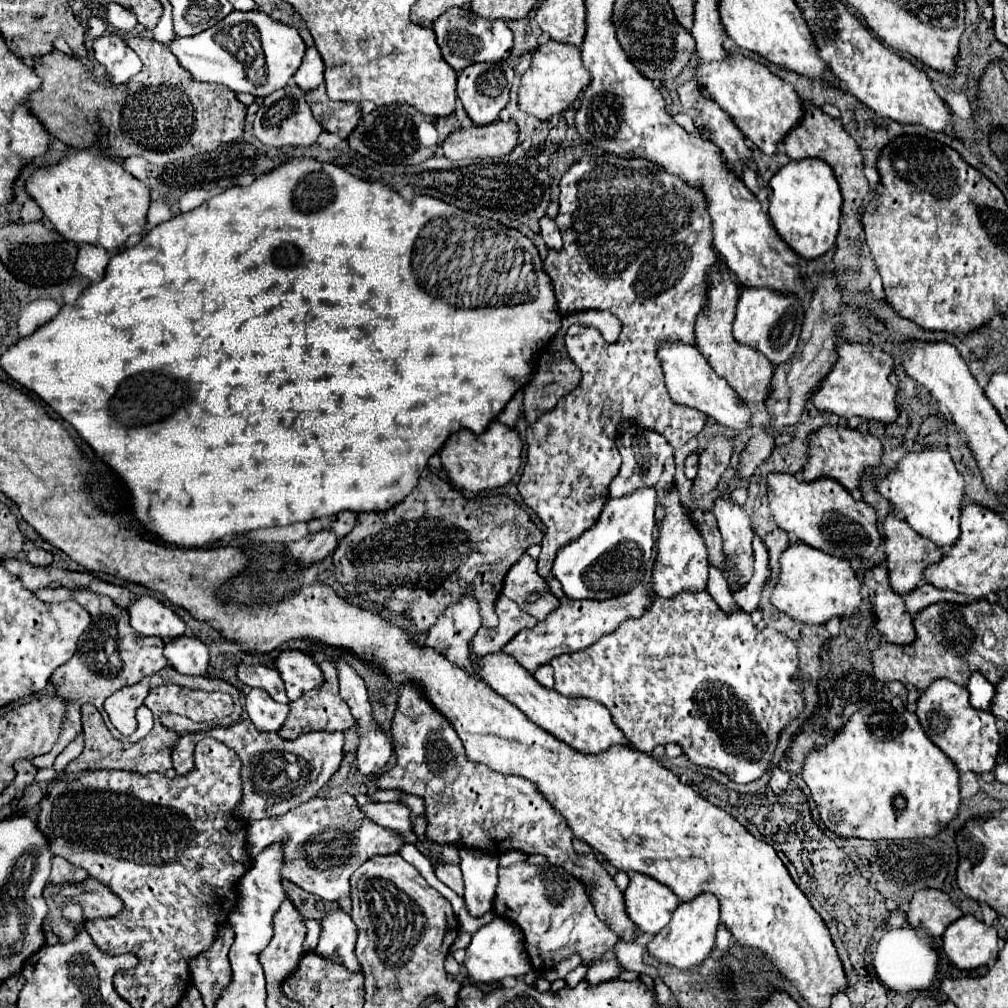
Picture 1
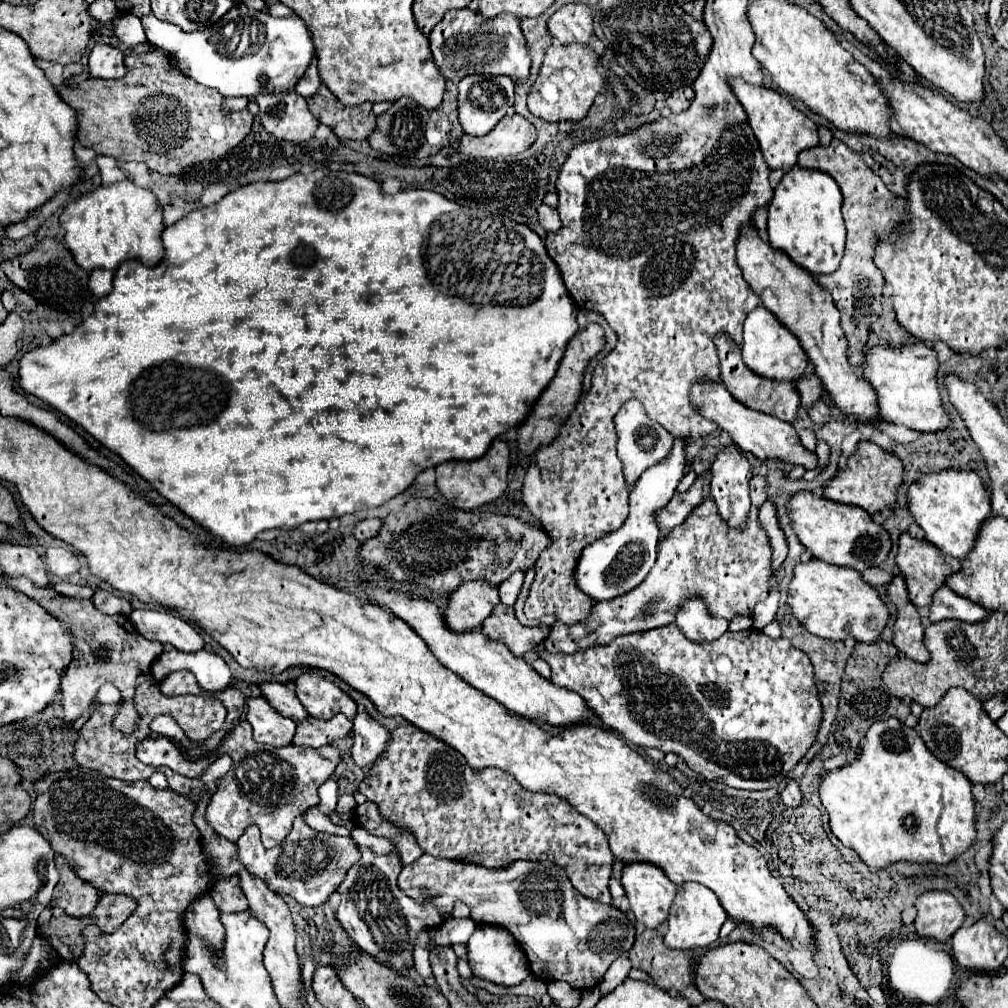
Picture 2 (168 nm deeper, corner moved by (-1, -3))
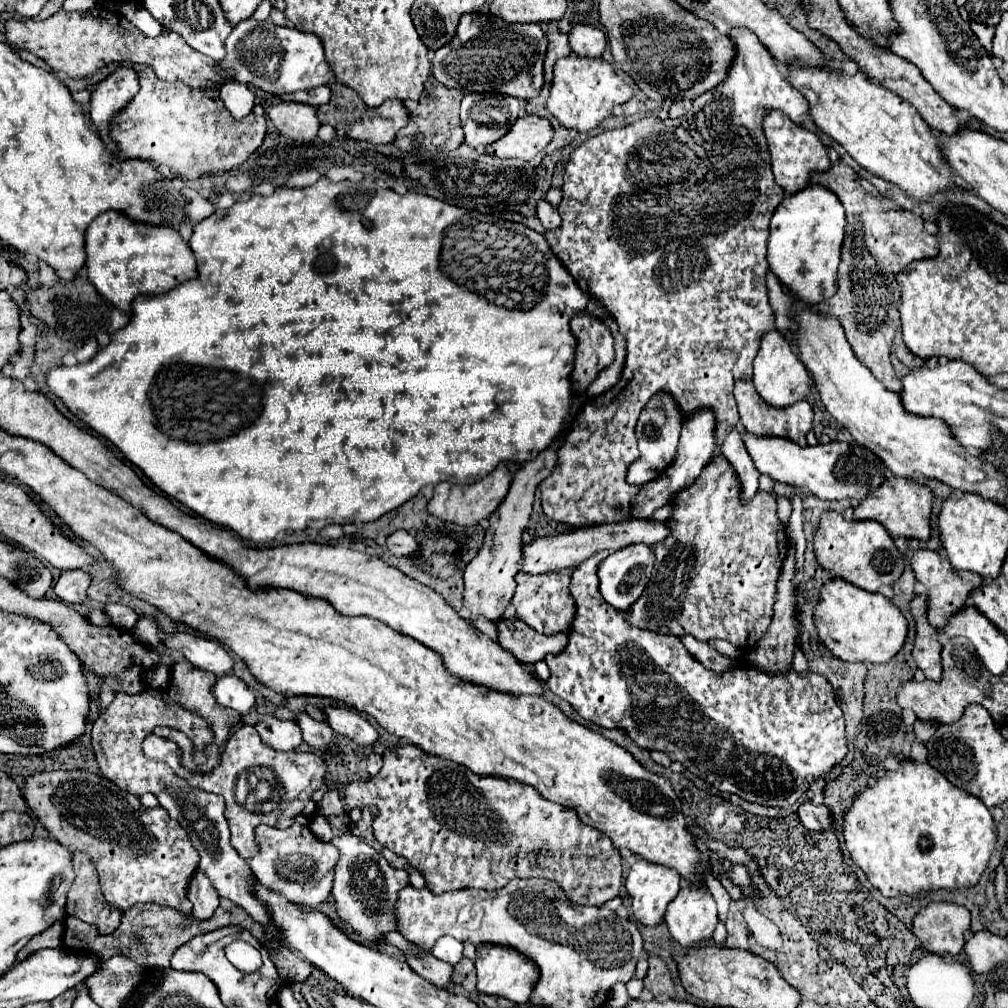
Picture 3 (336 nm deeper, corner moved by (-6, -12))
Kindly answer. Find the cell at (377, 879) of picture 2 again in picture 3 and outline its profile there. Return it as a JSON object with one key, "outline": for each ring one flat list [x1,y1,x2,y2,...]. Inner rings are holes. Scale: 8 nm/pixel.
{"outline":[[343,834,331,840,333,846,339,848,339,862,335,866,335,882,333,882,333,898,339,920,357,932,365,942,379,946,385,942,385,934,397,932,395,926,395,902,399,900,399,890,409,884,407,872,401,868,393,868,375,848,367,846,361,838,353,834]]}

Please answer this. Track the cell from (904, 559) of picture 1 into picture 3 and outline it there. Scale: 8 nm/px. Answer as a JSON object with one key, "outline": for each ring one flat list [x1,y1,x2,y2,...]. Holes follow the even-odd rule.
{"outline":[[915,550,913,558,911,558,911,568,913,568,915,578,927,588,927,618,929,618,931,626,935,626,935,628,943,628,947,624,949,616,953,612,957,612,959,608,963,608,967,604,969,594,983,584,983,578,979,574,965,572,965,576,961,576,947,562,947,558,941,556,941,552,933,552,933,550]]}

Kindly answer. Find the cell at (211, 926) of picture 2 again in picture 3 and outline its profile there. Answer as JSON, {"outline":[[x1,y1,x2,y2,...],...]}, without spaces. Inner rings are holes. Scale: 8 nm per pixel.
{"outline":[[197,870,189,882,189,900,193,902,191,916,199,920,211,918,219,906,219,894,201,870]]}

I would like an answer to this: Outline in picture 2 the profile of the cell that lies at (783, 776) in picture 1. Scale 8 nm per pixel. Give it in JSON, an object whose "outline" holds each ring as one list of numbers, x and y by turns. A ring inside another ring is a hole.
{"outline":[[790,781,788,787,780,793,780,799,784,801,784,805,788,807,800,807,802,805,802,791,798,787,796,781]]}

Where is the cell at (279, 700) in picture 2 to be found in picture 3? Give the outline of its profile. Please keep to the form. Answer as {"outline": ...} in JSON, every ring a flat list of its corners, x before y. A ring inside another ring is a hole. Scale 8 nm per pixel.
{"outline":[[299,712,295,716,295,722,299,724,301,732,303,732,303,740,315,748,315,750,331,750,333,754,337,754,337,746,331,744,333,740,333,730,327,726,327,722,323,720,315,720,311,718,307,712]]}

